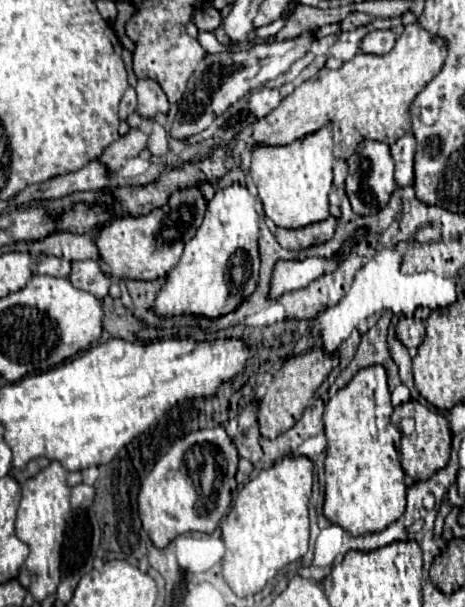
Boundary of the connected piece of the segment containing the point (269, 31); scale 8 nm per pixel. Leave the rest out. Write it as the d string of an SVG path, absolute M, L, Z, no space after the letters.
M276 21L272 24L265 25L255 29L256 34L263 39L274 37L283 26L282 21Z

